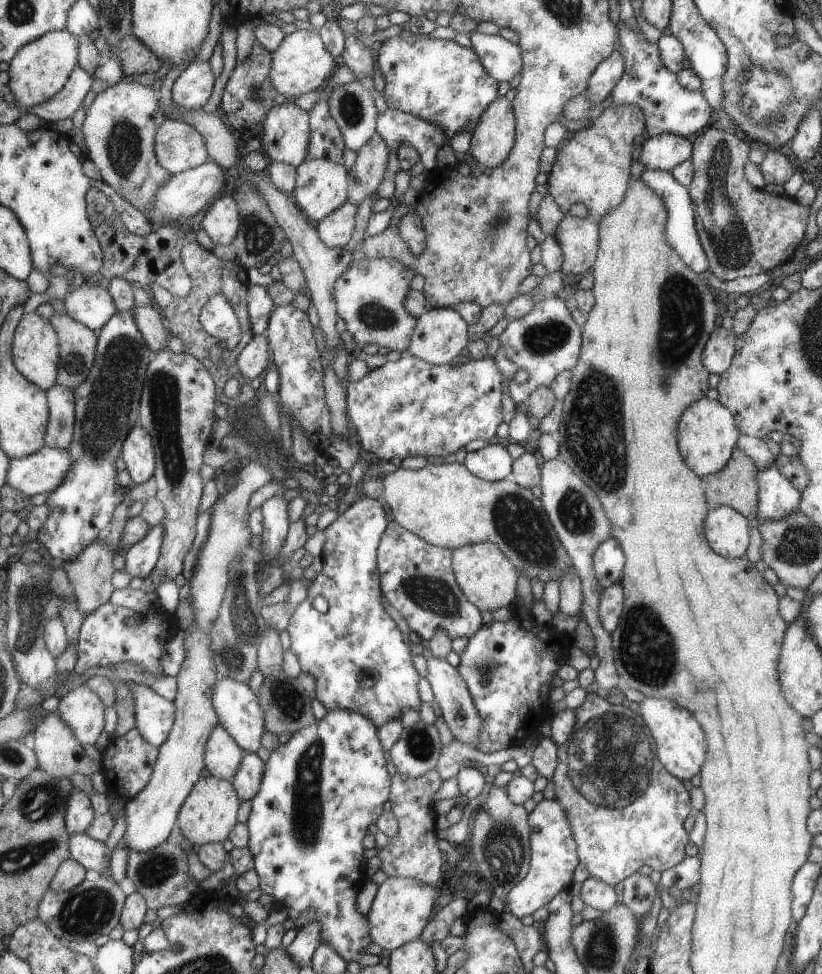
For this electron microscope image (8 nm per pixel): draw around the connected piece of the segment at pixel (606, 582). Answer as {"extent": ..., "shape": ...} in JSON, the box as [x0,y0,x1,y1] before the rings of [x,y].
{"extent":[593,538,624,589],"shape":[[[606,538],[593,555],[594,572],[596,580],[602,588],[606,589],[622,581],[624,568],[624,552],[614,538]]]}

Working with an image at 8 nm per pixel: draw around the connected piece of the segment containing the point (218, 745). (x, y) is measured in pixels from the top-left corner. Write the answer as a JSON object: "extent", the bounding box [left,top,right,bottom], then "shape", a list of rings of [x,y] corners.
{"extent":[205,724,246,780],"shape":[[[216,724],[205,747],[205,770],[211,776],[231,780],[241,767],[246,752],[222,724]]]}

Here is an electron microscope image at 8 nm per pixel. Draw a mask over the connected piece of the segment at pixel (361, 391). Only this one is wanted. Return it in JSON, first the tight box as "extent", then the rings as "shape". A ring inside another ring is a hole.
{"extent":[346,351,502,461],"shape":[[[405,351],[400,360],[386,362],[379,368],[370,369],[362,380],[348,381],[346,384],[347,418],[350,428],[360,442],[362,450],[376,454],[383,461],[395,456],[406,459],[416,456],[446,457],[460,448],[481,438],[490,442],[496,436],[496,428],[502,422],[502,372],[487,356],[480,360],[466,362],[463,368],[452,368],[450,364],[432,365],[418,360]]]}

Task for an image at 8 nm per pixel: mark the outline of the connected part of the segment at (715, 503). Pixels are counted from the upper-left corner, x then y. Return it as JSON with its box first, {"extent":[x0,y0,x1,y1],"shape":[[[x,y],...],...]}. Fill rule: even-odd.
{"extent":[702,448,760,520],"shape":[[[738,448],[722,472],[711,473],[702,480],[706,484],[706,500],[710,510],[728,506],[750,520],[757,519],[760,503],[757,464]]]}

